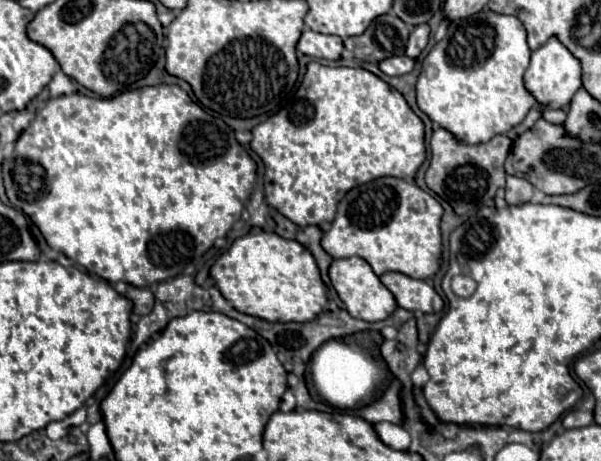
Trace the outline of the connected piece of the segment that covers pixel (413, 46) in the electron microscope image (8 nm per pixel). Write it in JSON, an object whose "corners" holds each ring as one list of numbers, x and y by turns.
{"corners":[[427,23,413,27,409,43,407,43,407,49,405,49,405,55,411,57,411,59,415,59,425,49,427,39,429,39,429,25]]}

